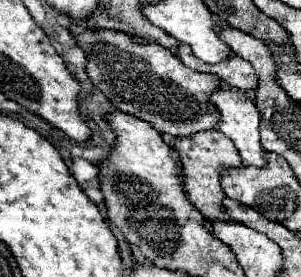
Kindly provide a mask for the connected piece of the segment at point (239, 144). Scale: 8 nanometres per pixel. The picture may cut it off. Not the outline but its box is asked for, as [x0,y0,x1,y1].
[210,87,264,167]

